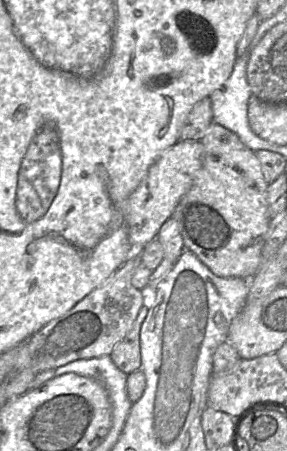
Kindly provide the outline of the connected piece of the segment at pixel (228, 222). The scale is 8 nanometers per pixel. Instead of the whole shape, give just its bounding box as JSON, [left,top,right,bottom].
[172,122,269,279]

